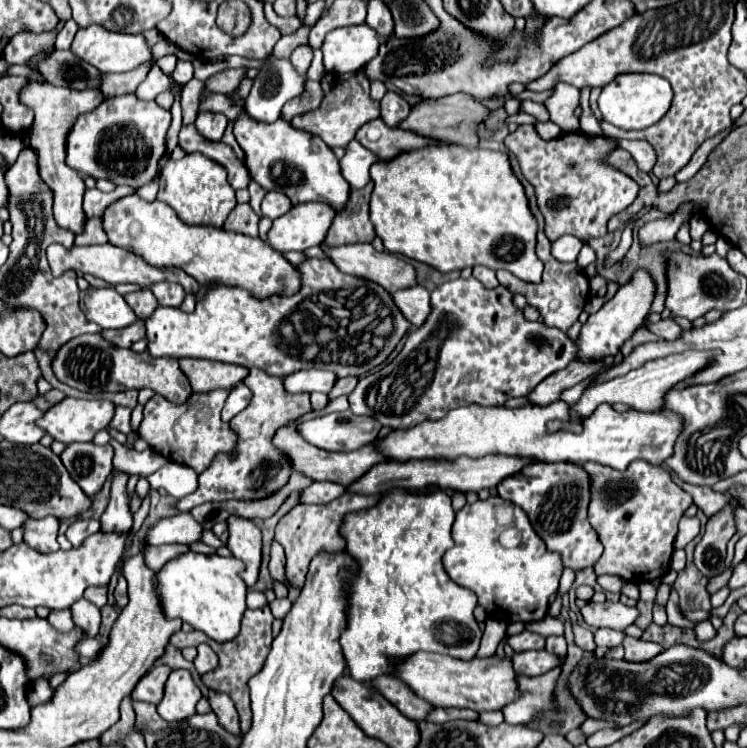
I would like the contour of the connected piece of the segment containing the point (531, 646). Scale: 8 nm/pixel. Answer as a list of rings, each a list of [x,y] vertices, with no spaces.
[[[524,630],[522,634],[510,636],[506,642],[510,644],[510,648],[516,654],[518,652],[524,652],[524,650],[544,650],[544,636],[534,634],[534,632],[528,632],[528,630]]]

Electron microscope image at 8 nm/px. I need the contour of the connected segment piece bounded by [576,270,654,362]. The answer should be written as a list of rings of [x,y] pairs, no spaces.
[[[638,270],[626,286],[622,286],[614,298],[610,298],[596,314],[590,314],[588,322],[582,326],[582,332],[576,340],[578,352],[576,360],[580,362],[592,362],[592,360],[602,360],[606,356],[614,356],[622,344],[636,332],[636,328],[644,322],[644,316],[650,310],[650,304],[654,300],[654,282],[648,276],[648,272]]]

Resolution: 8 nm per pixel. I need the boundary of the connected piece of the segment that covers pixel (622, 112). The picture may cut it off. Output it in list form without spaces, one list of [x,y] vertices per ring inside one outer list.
[[[620,74],[602,88],[602,94],[598,98],[602,120],[622,130],[644,130],[656,124],[662,116],[666,116],[670,104],[672,104],[670,82],[658,74]]]

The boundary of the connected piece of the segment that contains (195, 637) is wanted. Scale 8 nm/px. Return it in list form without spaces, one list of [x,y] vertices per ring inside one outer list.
[[[264,606],[264,608],[258,608],[258,610],[246,610],[246,614],[244,614],[244,620],[242,620],[242,630],[240,630],[240,634],[238,634],[238,638],[236,640],[232,640],[232,642],[216,642],[216,640],[208,640],[208,636],[204,636],[204,632],[196,632],[196,630],[192,630],[192,632],[176,632],[176,634],[172,634],[170,636],[170,644],[174,644],[174,646],[198,646],[198,644],[208,644],[216,654],[218,654],[218,658],[220,658],[220,664],[218,664],[218,668],[214,668],[212,672],[208,672],[208,674],[204,674],[202,676],[202,680],[204,680],[204,684],[208,686],[208,688],[212,688],[212,690],[218,690],[218,692],[226,692],[232,700],[234,700],[234,704],[236,704],[236,710],[238,710],[238,714],[240,714],[240,726],[242,726],[242,732],[248,732],[248,728],[250,728],[250,724],[252,724],[252,710],[250,710],[250,696],[248,696],[248,680],[256,674],[256,672],[260,672],[260,668],[264,666],[264,660],[266,660],[266,656],[268,656],[268,652],[270,652],[270,644],[272,644],[272,632],[270,632],[270,626],[272,626],[272,620],[274,620],[274,616],[272,616],[272,612],[270,612],[270,608],[268,606]]]

